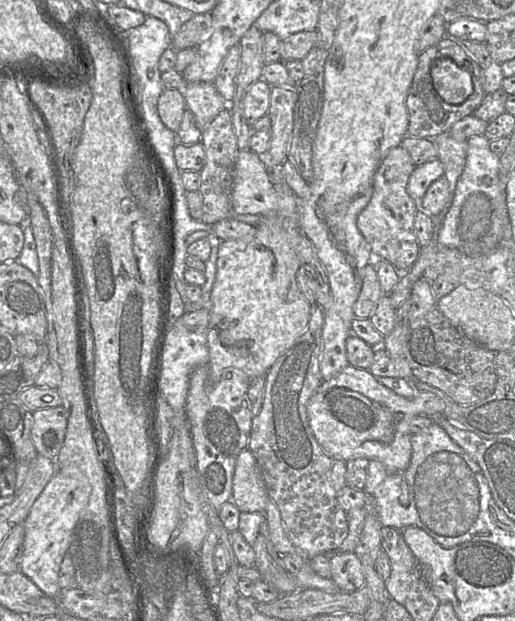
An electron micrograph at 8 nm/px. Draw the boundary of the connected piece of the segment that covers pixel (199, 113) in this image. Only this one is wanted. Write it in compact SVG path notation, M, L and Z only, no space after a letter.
M214 83L187 84L183 95L187 108L195 115L202 130L227 108L227 101L220 95Z

